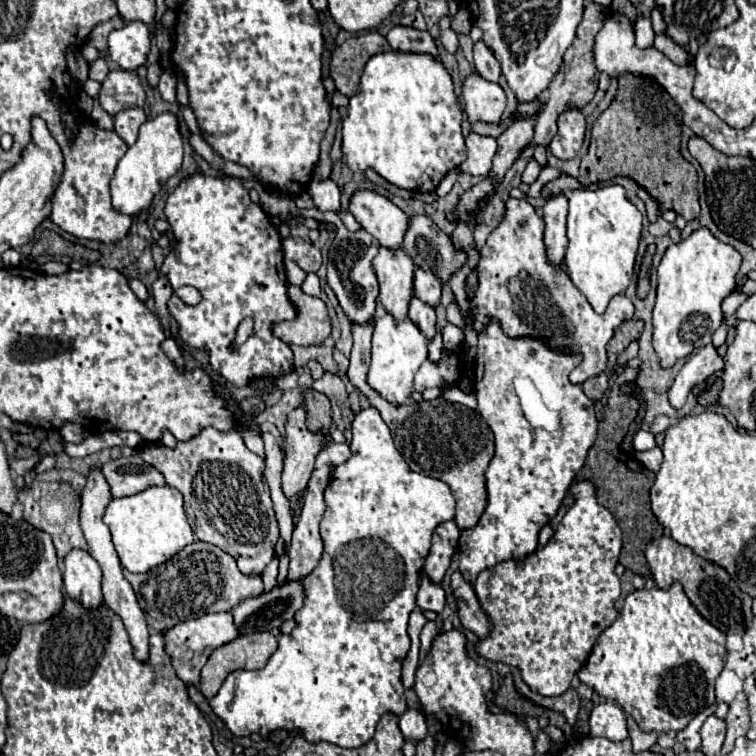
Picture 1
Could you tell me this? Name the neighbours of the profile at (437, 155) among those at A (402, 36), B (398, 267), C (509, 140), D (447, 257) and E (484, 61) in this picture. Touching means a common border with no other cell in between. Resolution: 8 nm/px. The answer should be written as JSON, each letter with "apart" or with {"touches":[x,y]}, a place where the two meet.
{"A":{"touches":[414,52]},"B":"apart","C":"apart","D":"apart","E":"apart"}

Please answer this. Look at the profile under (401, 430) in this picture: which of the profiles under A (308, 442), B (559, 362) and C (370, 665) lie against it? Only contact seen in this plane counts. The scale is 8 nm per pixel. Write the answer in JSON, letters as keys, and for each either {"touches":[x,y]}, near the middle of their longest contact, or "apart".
{"A":"apart","B":{"touches":[487,467]},"C":{"touches":[409,465]}}

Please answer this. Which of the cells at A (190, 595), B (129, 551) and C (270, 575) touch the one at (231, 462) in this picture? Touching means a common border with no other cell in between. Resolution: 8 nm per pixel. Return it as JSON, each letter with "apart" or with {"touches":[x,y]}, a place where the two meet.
{"A":{"touches":[229,554]},"B":{"touches":[183,509]},"C":{"touches":[265,565]}}

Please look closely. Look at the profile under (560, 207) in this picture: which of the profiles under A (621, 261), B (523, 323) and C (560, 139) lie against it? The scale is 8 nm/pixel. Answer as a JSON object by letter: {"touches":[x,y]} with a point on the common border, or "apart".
{"A":{"touches":[566,231]},"B":{"touches":[544,244]},"C":"apart"}

